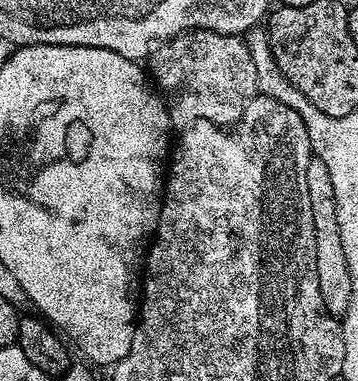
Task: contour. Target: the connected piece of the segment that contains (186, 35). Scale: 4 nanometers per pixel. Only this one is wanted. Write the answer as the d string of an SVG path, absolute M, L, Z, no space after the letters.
M184 31L174 39L160 42L150 56L150 63L150 74L158 90L169 100L176 120L204 119L210 123L229 125L238 119L247 100L255 98L257 94L257 73L253 70L253 59L249 57L246 42L238 35Z

